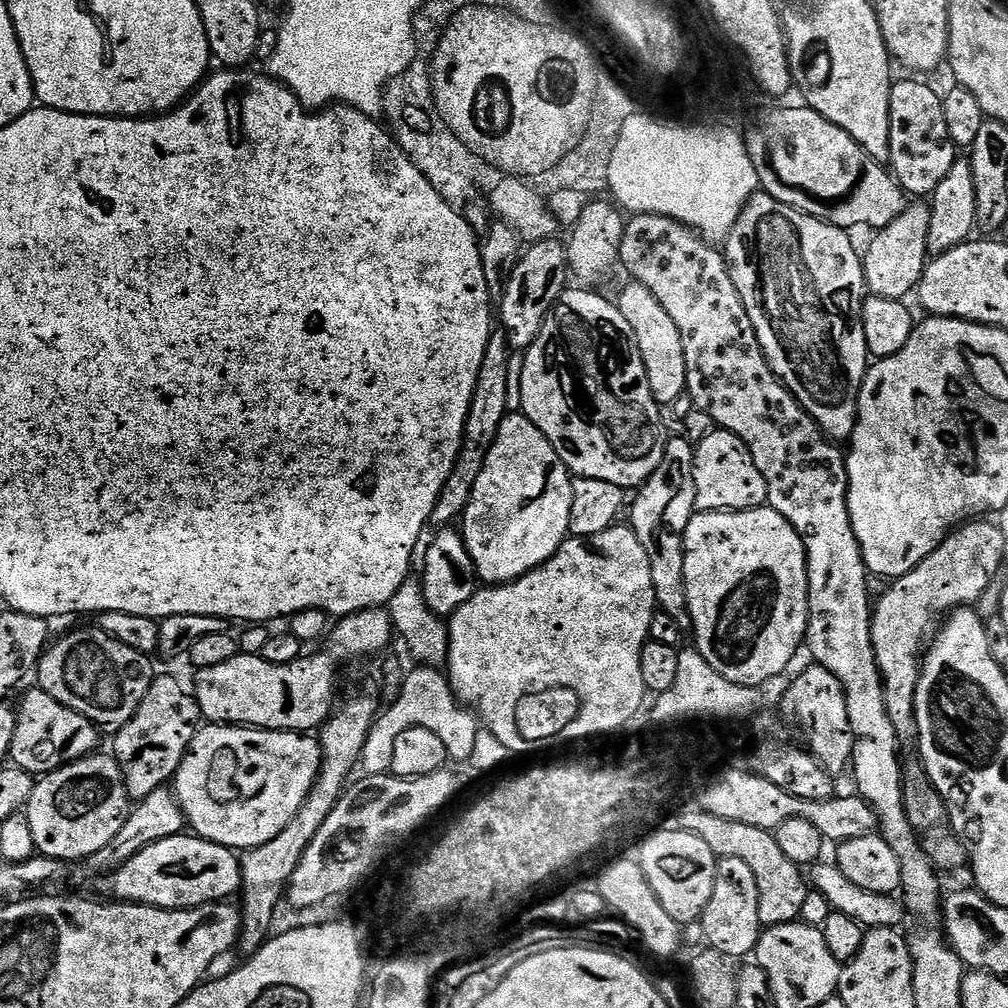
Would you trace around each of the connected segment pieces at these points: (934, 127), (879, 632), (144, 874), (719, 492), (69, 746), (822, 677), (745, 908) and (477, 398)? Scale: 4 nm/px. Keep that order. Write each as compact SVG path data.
M910 78L914 80L900 80L897 79L892 85L892 93L890 94L890 171L895 176L900 187L904 189L905 193L912 198L928 198L931 197L932 192L938 186L938 182L942 182L942 178L946 178L946 174L950 174L950 170L954 166L954 162L958 158L958 149L956 143L950 138L950 130L946 126L946 110L944 109L944 97L938 91L935 92L928 84L923 84L923 79Z
M968 522L955 529L918 567L904 576L895 577L889 583L892 585L877 600L875 597L872 609L872 646L876 652L876 665L880 668L880 679L884 681L886 710L890 714L892 725L896 727L897 737L912 738L916 734L914 694L920 677L922 649L926 644L924 635L928 631L931 633L945 619L946 614L957 608L975 605L975 600L991 586L992 579L1004 560L1006 541L1002 530L995 523L984 523L988 522Z
M181 834L162 838L146 846L130 862L107 877L108 884L117 901L130 904L149 904L152 908L200 908L204 904L227 901L241 891L241 857L235 851L221 844L203 840L195 834Z
M712 430L695 445L694 490L696 512L745 512L751 508L763 508L768 502L766 478L754 466L754 458L733 432Z
M33 686L21 698L16 713L18 714L18 731L14 734L14 746L12 747L10 760L17 768L33 774L47 774L58 770L62 766L73 764L82 758L91 756L99 749L96 747L100 744L101 729L82 714L70 710L70 706L62 706L62 702L58 702L53 696L46 694L44 689L39 686Z
M818 663L806 670L801 677L794 680L787 690L785 698L779 704L779 711L784 711L800 727L804 735L807 751L815 757L824 769L849 767L852 758L852 731L848 718L848 703L844 697L844 687Z
M723 858L717 863L714 894L710 894L710 902L702 917L703 924L704 936L709 940L707 943L727 958L751 957L755 953L762 931L758 918L758 882L754 882L754 874L746 862L739 858Z
M500 326L493 327L492 337L486 346L486 358L482 358L482 370L478 370L478 382L474 386L474 398L470 402L470 414L464 427L464 441L454 470L450 470L450 478L446 478L446 486L442 486L440 497L432 511L433 525L452 526L464 515L472 497L474 482L478 482L478 474L482 474L482 466L486 466L486 454L490 454L490 446L494 446L494 438L498 438L498 430L510 412L508 396L510 397L512 386L510 362L513 358L513 349L509 347L509 333Z

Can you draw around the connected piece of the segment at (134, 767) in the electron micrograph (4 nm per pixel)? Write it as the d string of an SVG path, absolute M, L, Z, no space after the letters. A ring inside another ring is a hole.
M157 675L134 718L115 733L114 755L133 801L144 800L146 794L165 787L175 777L190 742L194 742L201 727L202 717L195 695L189 689L187 692L174 677Z

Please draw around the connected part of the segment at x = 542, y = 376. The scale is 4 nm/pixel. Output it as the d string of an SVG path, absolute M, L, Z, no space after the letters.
M584 286L569 287L565 290L557 303L553 306L549 315L538 333L536 340L523 353L522 359L522 390L518 393L518 400L522 407L523 415L527 416L542 434L554 446L554 450L562 458L562 462L567 466L573 477L585 476L586 478L598 478L602 482L610 482L614 486L625 490L639 489L654 474L658 462L662 462L662 454L666 443L664 436L664 420L660 417L661 405L656 403L654 394L650 390L650 378L646 378L646 366L642 366L642 354L638 354L638 342L634 338L634 330L630 330L630 322L622 318L622 310L612 301L604 296L599 296L599 291L589 290Z

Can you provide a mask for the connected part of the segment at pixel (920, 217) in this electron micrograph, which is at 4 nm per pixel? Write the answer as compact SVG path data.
M912 202L902 214L898 214L898 218L894 218L894 222L890 222L890 226L877 231L871 249L863 258L864 282L871 295L904 300L915 293L924 273L924 266L930 259L928 235L931 217L932 209L927 203Z

